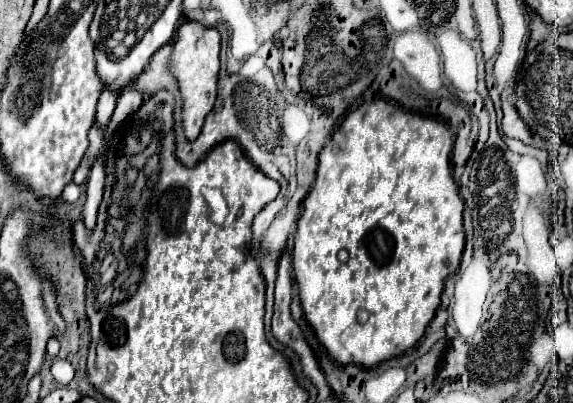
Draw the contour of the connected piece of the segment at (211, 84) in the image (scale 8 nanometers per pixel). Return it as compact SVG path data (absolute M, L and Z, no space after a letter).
M182 22L176 30L176 40L172 44L168 66L182 94L184 136L188 142L192 142L198 138L204 118L212 110L216 100L216 82L218 82L218 70L220 70L220 32L216 28L206 28L198 22Z

